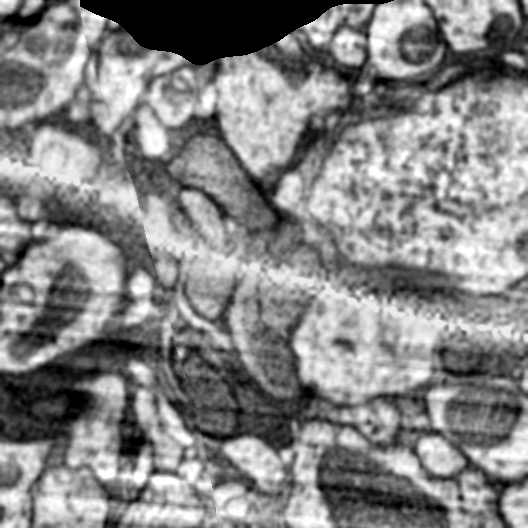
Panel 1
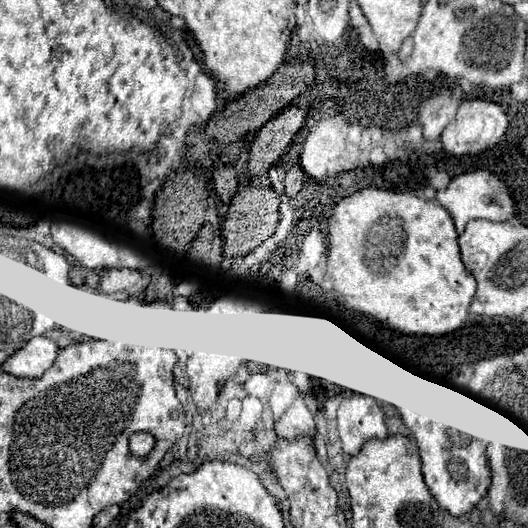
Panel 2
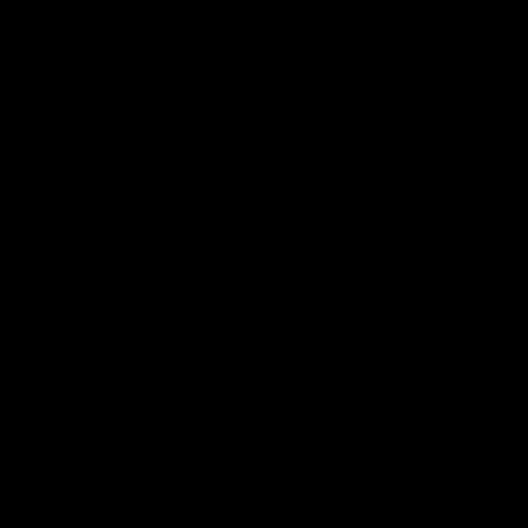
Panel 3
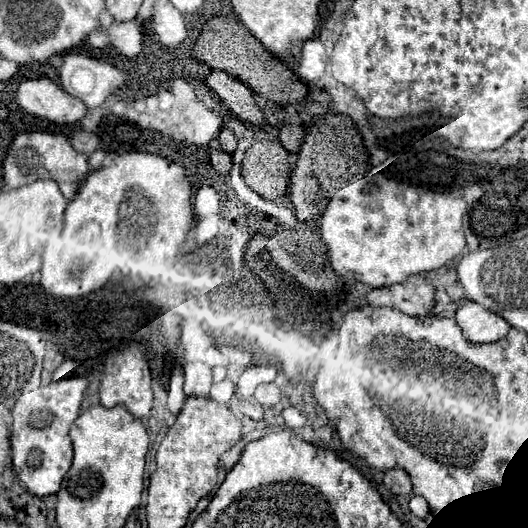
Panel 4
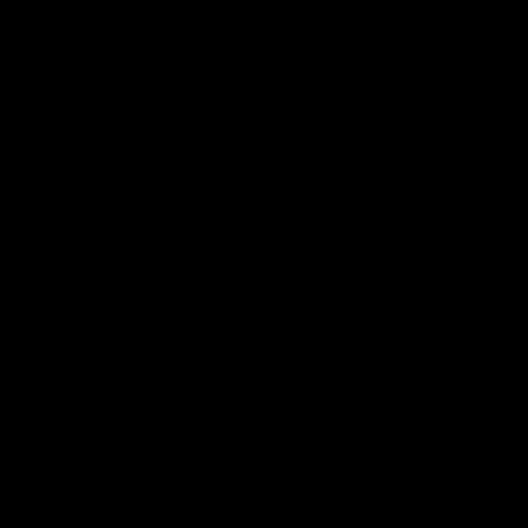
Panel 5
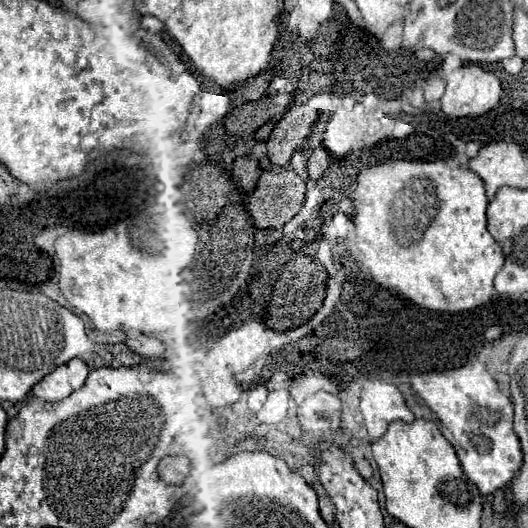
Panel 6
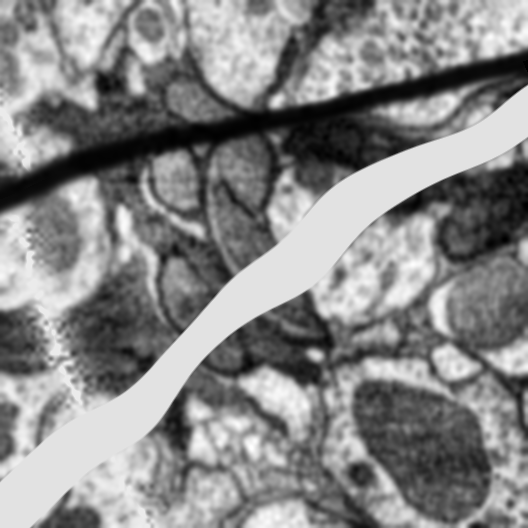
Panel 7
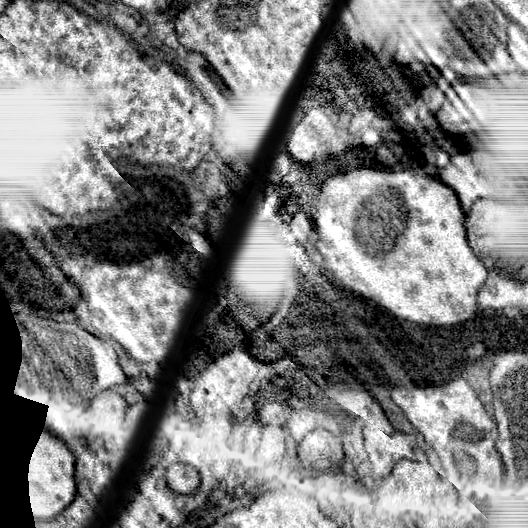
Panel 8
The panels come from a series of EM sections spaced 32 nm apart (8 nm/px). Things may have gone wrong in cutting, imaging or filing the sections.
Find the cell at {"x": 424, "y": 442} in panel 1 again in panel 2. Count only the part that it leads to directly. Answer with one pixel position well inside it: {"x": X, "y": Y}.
{"x": 37, "y": 357}

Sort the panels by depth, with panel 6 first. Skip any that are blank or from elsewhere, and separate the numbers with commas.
6, 8, 2, 7, 4, 1

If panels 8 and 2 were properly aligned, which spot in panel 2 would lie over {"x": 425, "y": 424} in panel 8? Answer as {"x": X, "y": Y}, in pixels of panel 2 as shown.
{"x": 419, "y": 428}

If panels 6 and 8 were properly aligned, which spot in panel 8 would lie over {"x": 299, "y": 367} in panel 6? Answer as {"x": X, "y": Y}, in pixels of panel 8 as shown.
{"x": 293, "y": 400}

